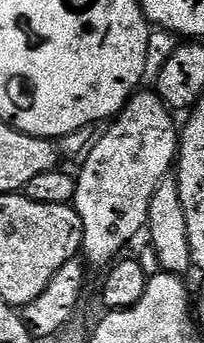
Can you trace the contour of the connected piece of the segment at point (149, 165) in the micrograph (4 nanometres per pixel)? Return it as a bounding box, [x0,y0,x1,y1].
[71,90,179,268]

